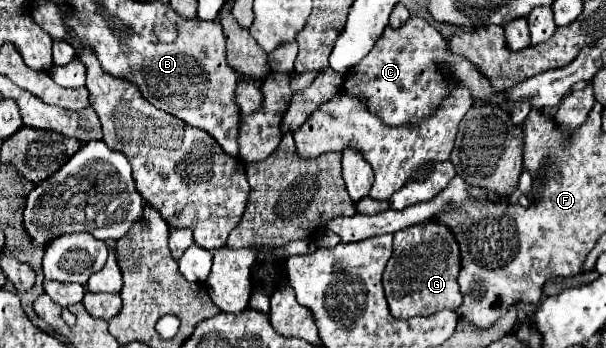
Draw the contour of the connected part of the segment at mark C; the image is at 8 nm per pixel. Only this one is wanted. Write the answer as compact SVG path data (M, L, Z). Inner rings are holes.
M411 17L399 29L387 27L371 53L349 69L341 91L361 95L369 111L379 115L387 125L419 123L421 119L435 113L437 105L443 97L447 97L447 91L451 89L451 85L447 85L449 81L443 81L443 75L437 71L439 63L451 65L453 73L471 89L477 103L485 95L497 95L497 91L491 89L489 81L475 69L475 65L467 63L467 59L463 61L459 55L449 53L447 41L441 37L441 33L421 17Z

